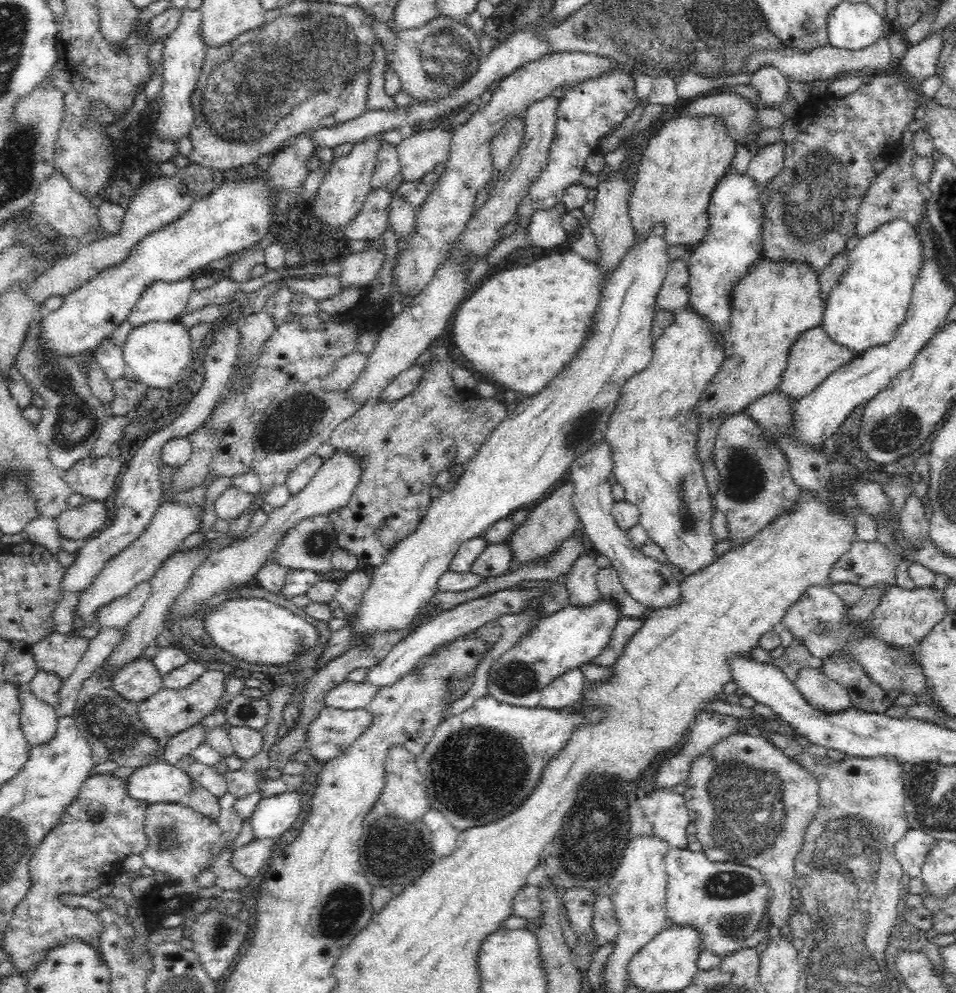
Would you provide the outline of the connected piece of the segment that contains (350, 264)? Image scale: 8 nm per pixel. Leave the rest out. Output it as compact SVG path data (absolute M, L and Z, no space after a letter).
M382 238L368 241L368 246L364 252L348 254L341 262L343 269L339 272L342 283L341 288L355 286L362 288L367 293L370 282L376 278L376 274L382 268L386 260L384 243Z

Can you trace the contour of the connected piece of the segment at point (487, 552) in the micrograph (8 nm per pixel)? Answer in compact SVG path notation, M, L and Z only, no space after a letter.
M504 542L488 545L470 571L484 579L490 579L507 574L514 566L512 548L508 542Z

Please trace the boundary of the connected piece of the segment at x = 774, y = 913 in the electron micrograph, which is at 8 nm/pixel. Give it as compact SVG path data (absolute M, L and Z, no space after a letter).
M736 733L735 735L727 736L726 739L719 740L714 747L708 748L703 755L698 756L692 760L691 770L689 771L687 780L683 784L688 790L684 792L683 798L685 805L689 808L690 824L695 827L695 834L692 837L694 840L700 842L702 852L715 863L727 862L736 863L744 866L751 866L762 873L762 876L767 880L767 883L772 888L772 894L769 898L768 914L772 918L771 924L783 929L789 922L789 916L793 913L794 904L792 894L790 891L795 886L795 860L797 852L803 847L803 840L808 825L812 822L813 817L816 816L818 807L820 806L820 790L818 781L806 770L802 768L795 760L786 757L784 753L776 747L768 738L760 734L754 733Z

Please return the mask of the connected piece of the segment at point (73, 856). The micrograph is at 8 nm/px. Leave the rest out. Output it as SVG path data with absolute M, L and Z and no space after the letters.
M96 775L88 777L80 786L80 793L76 799L68 804L60 815L59 823L40 842L34 856L29 862L32 886L28 894L14 909L14 916L6 931L6 940L2 946L8 956L12 956L14 966L22 975L32 972L43 962L50 948L61 944L64 939L76 938L99 950L99 934L103 930L103 923L90 910L74 908L64 910L64 904L54 902L58 894L84 895L92 888L98 888L108 880L110 874L122 873L120 860L128 855L139 855L147 847L147 835L144 832L144 815L147 814L148 803L133 800L127 796L127 781L122 781L112 775Z

